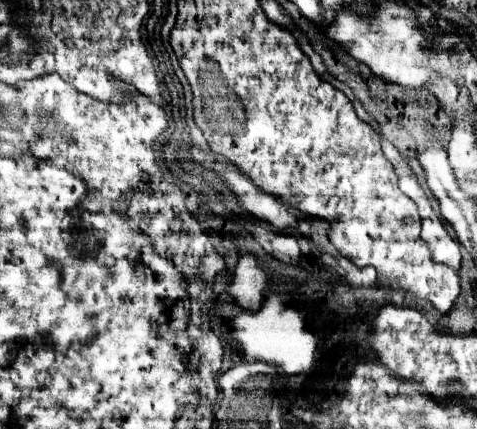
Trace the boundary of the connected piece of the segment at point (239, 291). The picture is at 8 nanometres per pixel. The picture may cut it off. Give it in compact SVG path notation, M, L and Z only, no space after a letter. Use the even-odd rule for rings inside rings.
M243 255L239 259L237 267L241 267L241 269L233 271L227 293L233 295L235 305L239 305L243 309L259 309L261 295L263 295L263 289L267 283L265 271L257 265L253 255ZM237 271L241 271L241 275L235 275Z

